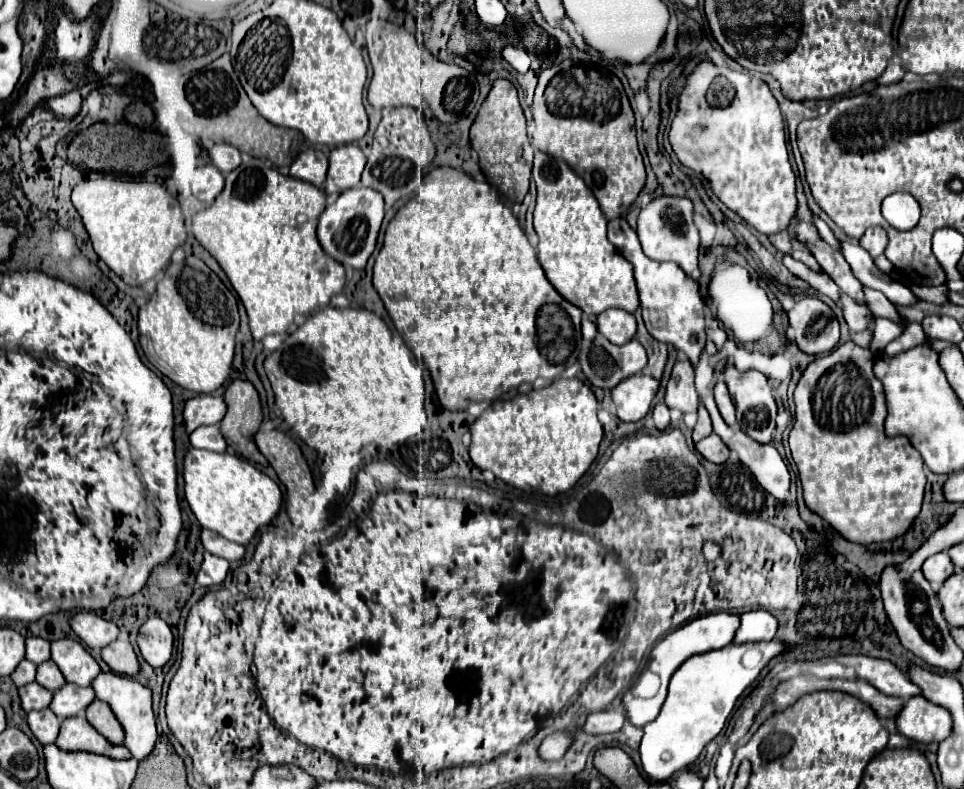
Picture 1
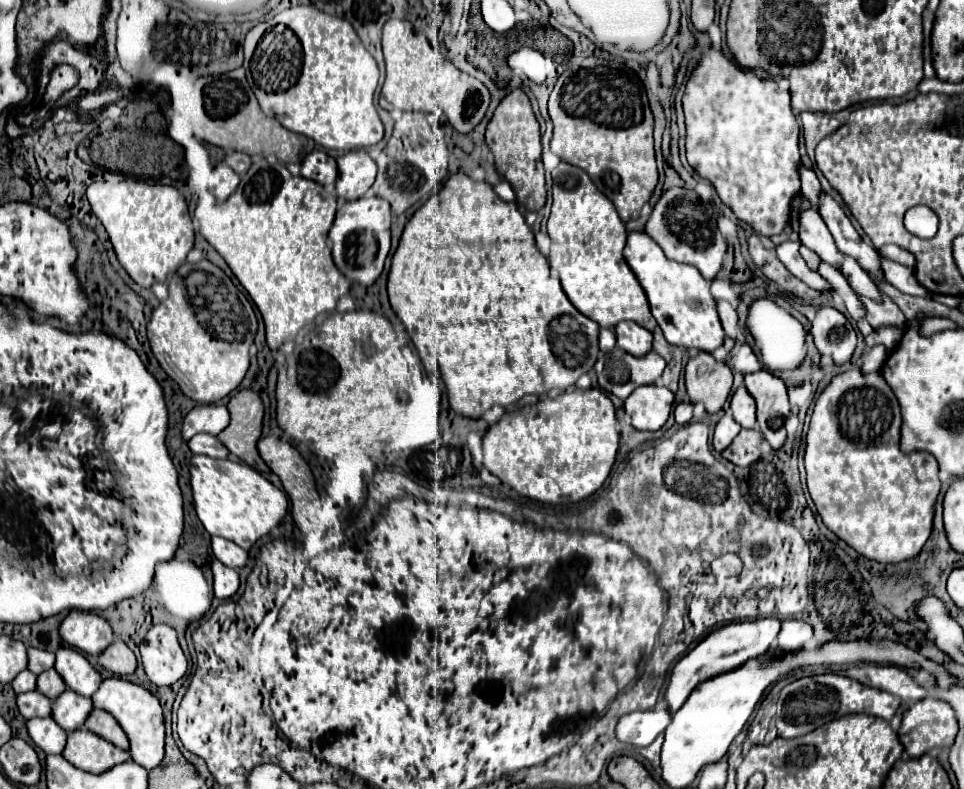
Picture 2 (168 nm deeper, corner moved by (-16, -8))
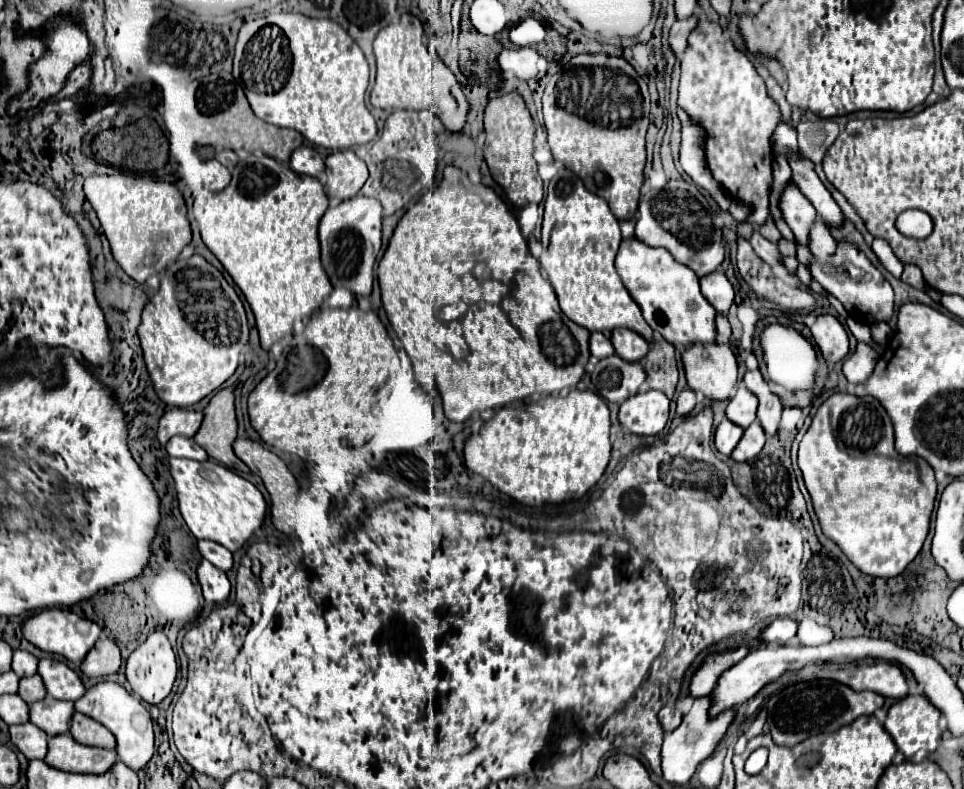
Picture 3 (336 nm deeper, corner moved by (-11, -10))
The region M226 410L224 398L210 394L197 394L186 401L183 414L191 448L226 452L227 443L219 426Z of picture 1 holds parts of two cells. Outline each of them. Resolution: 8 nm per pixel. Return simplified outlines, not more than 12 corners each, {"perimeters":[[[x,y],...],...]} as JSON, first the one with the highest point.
{"perimeters":[[[192,396],[183,409],[186,432],[220,424],[223,397]],[[219,424],[201,426],[189,434],[191,448],[225,453]]]}

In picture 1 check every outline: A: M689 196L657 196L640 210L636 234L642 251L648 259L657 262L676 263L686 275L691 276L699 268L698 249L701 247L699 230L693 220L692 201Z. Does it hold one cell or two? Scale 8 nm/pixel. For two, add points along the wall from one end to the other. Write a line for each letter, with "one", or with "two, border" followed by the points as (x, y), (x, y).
A: one

